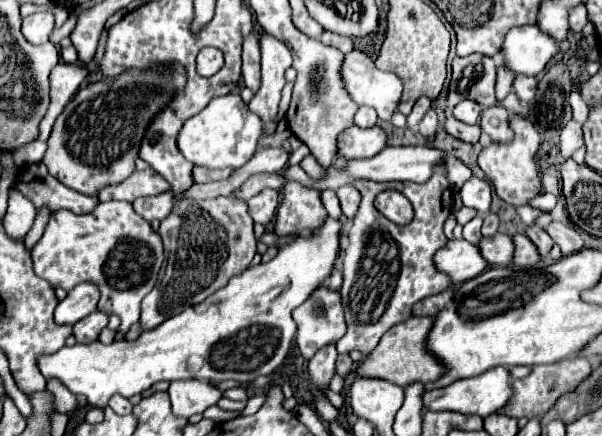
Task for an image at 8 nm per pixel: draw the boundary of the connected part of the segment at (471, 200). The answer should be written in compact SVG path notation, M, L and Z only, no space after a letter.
M471 176L461 188L461 198L465 206L471 206L479 214L485 214L489 212L489 204L491 204L491 186L487 180Z

